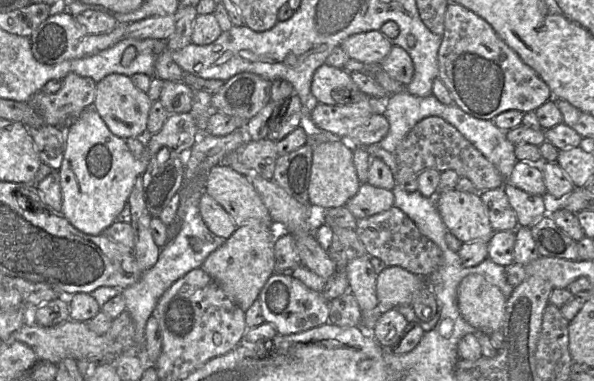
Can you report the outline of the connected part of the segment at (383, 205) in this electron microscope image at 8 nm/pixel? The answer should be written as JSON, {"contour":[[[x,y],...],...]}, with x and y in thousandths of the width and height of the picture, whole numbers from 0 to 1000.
{"contour":[[[606,480],[603,504],[581,535],[581,543],[603,577],[650,554],[663,541],[658,499]]]}

